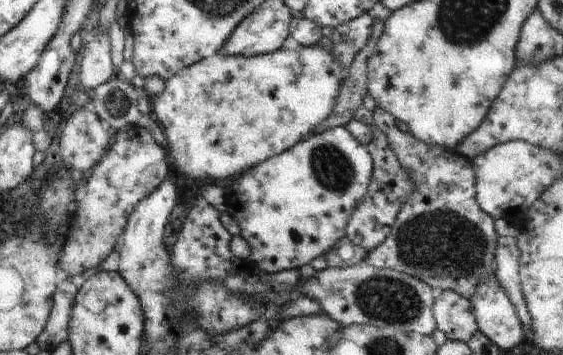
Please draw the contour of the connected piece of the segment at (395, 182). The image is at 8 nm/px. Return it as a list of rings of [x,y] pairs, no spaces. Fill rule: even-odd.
[[[363,106],[355,112],[354,119],[372,127],[373,139],[366,145],[366,150],[369,155],[373,156],[374,172],[366,193],[362,200],[356,203],[355,209],[349,216],[344,236],[349,238],[352,245],[361,246],[369,252],[380,246],[389,237],[401,206],[408,200],[408,195],[412,192],[412,183],[396,162],[388,141],[374,127],[371,112]]]

